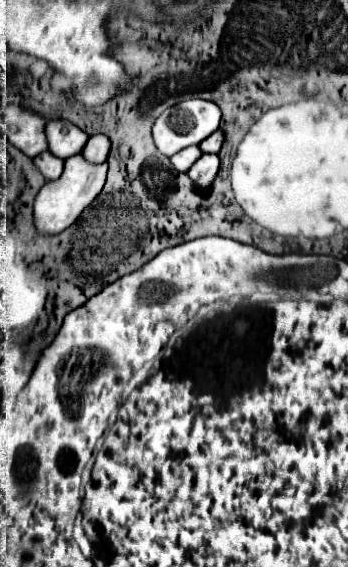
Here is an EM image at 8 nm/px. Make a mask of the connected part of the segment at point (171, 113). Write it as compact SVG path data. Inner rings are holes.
M189 99L183 103L177 103L173 107L169 107L153 125L153 139L157 149L171 157L175 153L179 153L181 149L189 147L189 145L199 145L203 139L207 139L213 131L219 129L221 123L221 109L211 103L211 101L203 101L203 99Z

